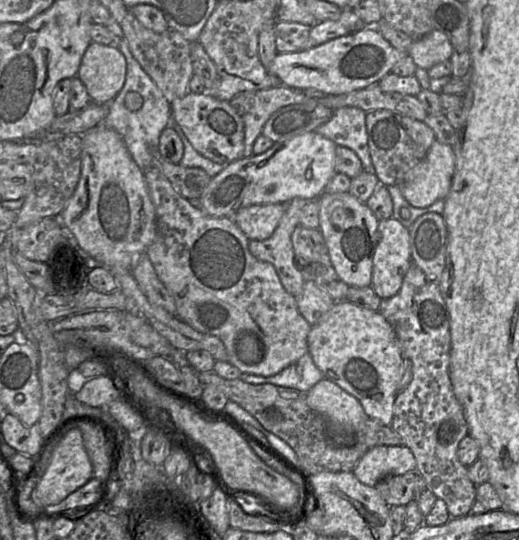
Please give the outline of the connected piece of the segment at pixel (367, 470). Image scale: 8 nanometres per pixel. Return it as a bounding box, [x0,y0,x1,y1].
[353,445,416,486]

